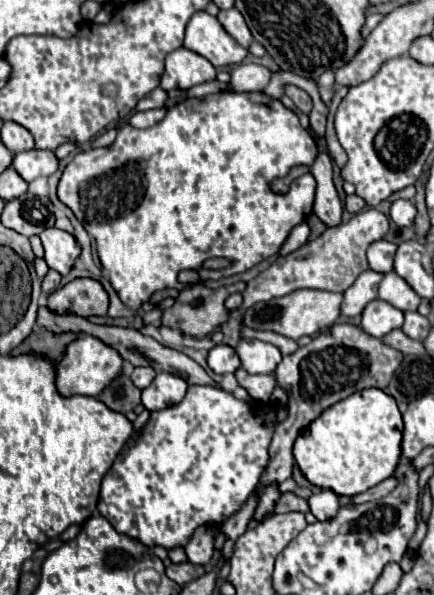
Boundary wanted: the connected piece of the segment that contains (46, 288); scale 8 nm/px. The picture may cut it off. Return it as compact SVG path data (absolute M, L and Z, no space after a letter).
M48 271L48 275L46 275L44 281L42 281L42 291L44 291L44 293L52 293L52 291L60 285L60 281L62 281L62 275L60 275L60 273Z

